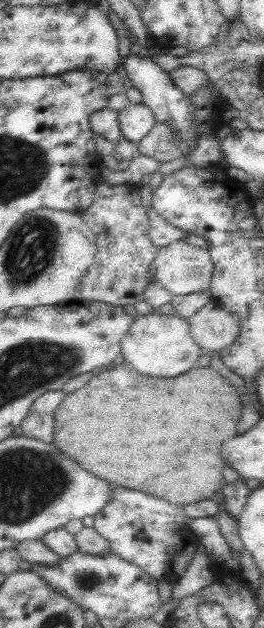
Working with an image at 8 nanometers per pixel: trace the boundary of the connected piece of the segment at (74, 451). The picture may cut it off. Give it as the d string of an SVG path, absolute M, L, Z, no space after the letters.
M124 362L109 372L105 368L105 372L93 376L87 386L65 396L54 414L53 446L109 484L140 490L182 507L214 499L225 483L221 446L237 435L235 426L243 410L239 390L210 366L195 366L177 378L147 378L147 386L143 386L145 376L129 366Z

